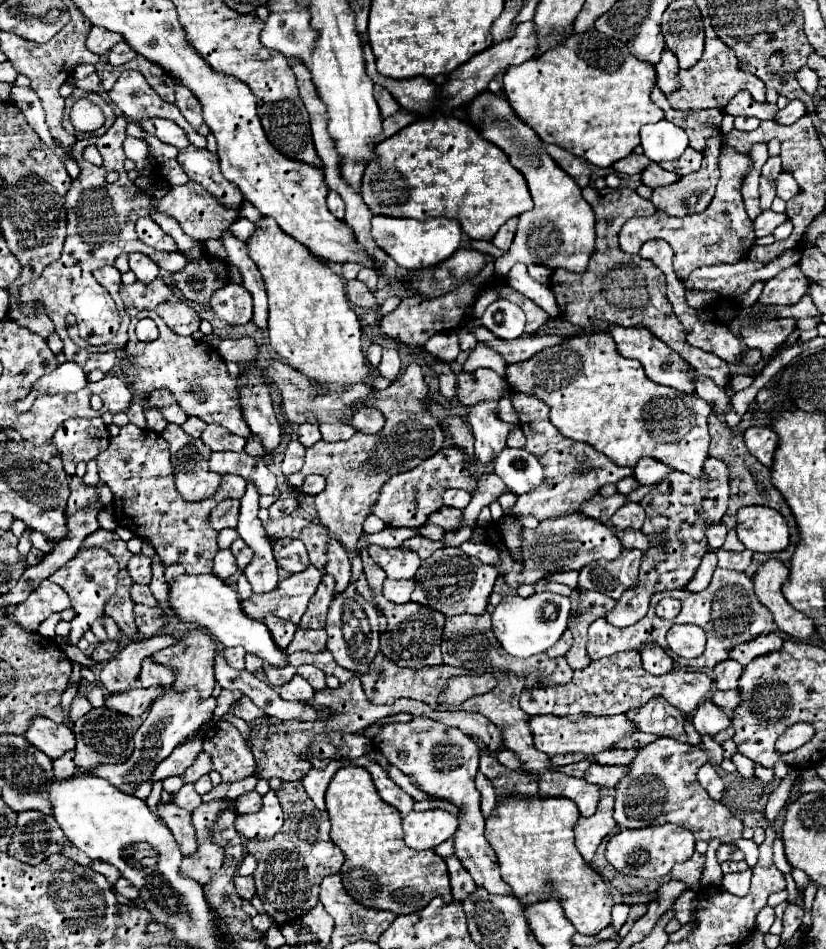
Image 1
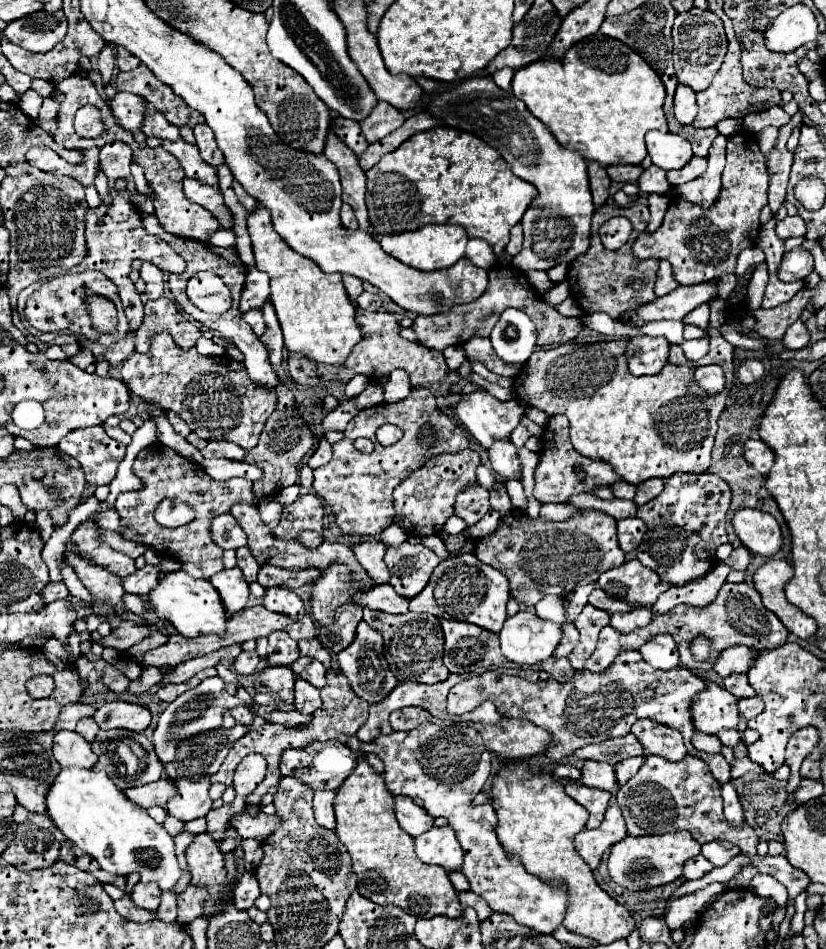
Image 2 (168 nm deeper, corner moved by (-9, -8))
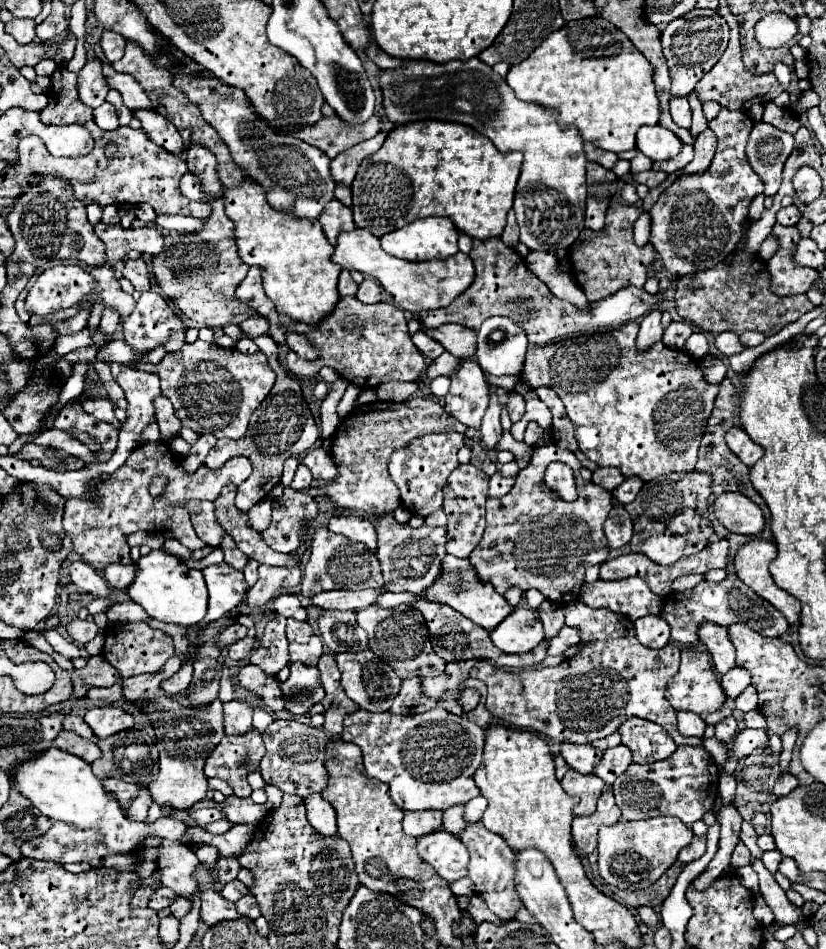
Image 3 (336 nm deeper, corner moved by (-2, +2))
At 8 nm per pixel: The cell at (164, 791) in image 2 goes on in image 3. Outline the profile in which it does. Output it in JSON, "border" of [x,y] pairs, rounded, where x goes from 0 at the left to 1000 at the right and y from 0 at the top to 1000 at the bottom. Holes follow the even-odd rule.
{"border":[[[126,820],[123,822],[123,828],[128,830],[128,835],[133,835],[148,854],[155,854],[157,845],[162,843],[162,839],[167,839],[169,835],[169,828],[162,828],[162,826],[153,826],[148,822],[140,822],[140,820]]]}

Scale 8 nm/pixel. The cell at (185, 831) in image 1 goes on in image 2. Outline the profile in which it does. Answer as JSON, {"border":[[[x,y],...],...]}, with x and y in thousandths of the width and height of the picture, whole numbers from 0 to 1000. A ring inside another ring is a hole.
{"border":[[[251,877],[236,879],[231,891],[224,898],[224,904],[236,932],[253,936],[255,946],[248,953],[248,965],[253,965],[253,961],[258,961],[258,953],[268,948],[268,940],[275,934],[275,921],[265,889]]]}

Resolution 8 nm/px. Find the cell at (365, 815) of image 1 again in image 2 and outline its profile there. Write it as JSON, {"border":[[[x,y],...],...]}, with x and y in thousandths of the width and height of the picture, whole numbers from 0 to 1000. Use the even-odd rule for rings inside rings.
{"border":[[[442,799],[432,803],[425,818],[408,832],[406,860],[406,879],[427,906],[427,919],[432,921],[432,938],[437,944],[459,955],[476,953],[490,961],[495,957],[495,963],[505,967],[524,967],[531,963],[553,967],[561,961],[541,917],[512,910],[502,902],[500,883],[485,875],[478,864],[476,837]]]}

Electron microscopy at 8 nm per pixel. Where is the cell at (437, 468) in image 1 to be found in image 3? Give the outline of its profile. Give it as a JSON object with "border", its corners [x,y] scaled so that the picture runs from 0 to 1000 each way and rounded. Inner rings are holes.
{"border":[[[554,455],[516,457],[511,462],[501,462],[492,472],[479,474],[475,478],[470,497],[472,497],[472,504],[479,508],[479,512],[484,514],[489,535],[508,544],[518,544],[535,535],[535,514],[545,497],[557,489],[552,483],[552,476],[559,470],[562,470],[562,459]]]}

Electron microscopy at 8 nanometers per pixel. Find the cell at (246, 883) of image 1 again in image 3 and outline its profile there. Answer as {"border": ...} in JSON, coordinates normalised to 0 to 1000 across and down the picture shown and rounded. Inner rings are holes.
{"border":[[[281,927],[271,934],[271,938],[266,942],[269,942],[269,946],[274,946],[278,950],[288,950],[298,940],[300,940],[300,936],[291,927]]]}

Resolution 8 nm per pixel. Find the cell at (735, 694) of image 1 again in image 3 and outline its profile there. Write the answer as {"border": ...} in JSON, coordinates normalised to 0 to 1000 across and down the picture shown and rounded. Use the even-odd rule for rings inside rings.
{"border":[[[906,723],[896,736],[889,738],[891,746],[898,748],[898,750],[908,750],[908,748],[915,748],[918,746],[918,729],[913,727],[913,723]]]}

